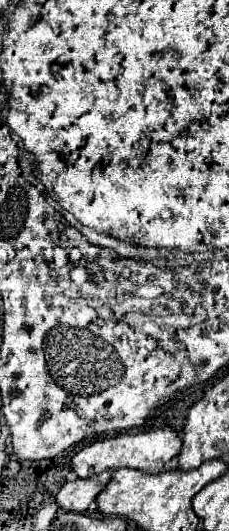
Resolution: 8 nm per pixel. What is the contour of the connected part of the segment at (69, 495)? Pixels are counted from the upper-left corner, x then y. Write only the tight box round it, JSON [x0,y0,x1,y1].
[56,473,110,513]

